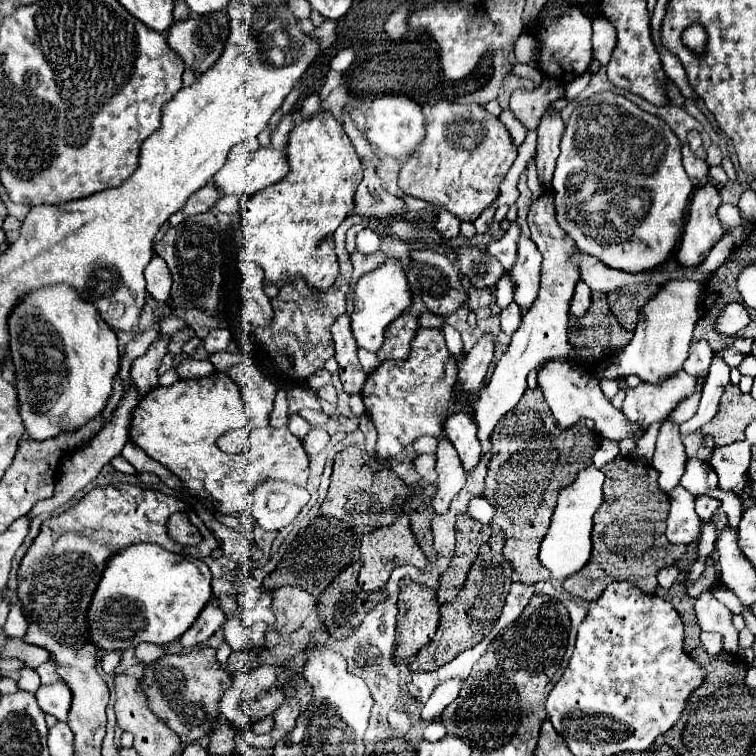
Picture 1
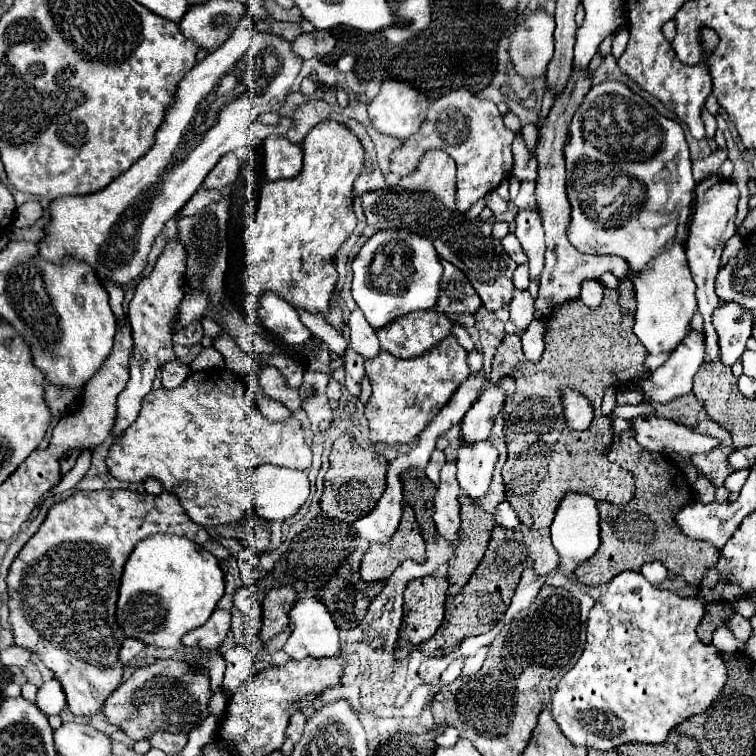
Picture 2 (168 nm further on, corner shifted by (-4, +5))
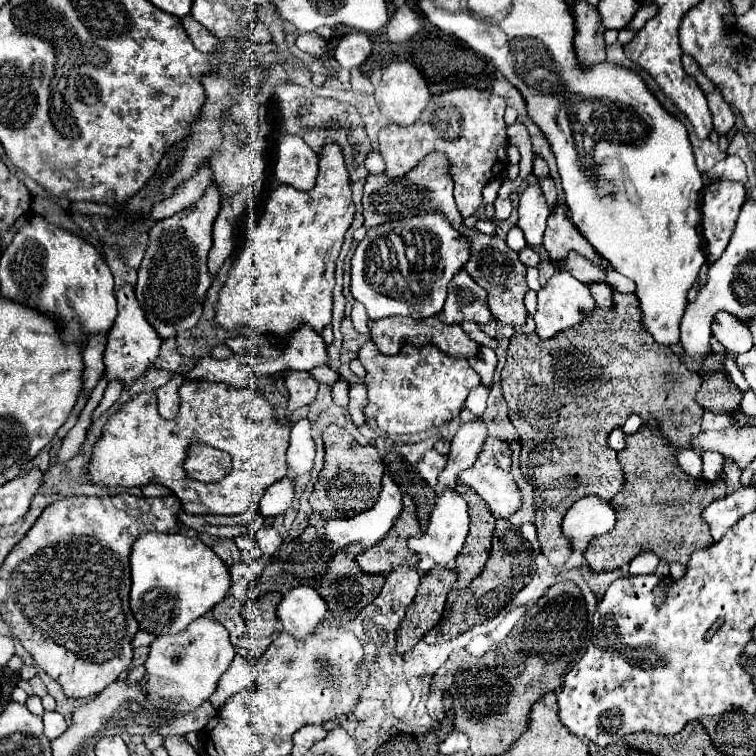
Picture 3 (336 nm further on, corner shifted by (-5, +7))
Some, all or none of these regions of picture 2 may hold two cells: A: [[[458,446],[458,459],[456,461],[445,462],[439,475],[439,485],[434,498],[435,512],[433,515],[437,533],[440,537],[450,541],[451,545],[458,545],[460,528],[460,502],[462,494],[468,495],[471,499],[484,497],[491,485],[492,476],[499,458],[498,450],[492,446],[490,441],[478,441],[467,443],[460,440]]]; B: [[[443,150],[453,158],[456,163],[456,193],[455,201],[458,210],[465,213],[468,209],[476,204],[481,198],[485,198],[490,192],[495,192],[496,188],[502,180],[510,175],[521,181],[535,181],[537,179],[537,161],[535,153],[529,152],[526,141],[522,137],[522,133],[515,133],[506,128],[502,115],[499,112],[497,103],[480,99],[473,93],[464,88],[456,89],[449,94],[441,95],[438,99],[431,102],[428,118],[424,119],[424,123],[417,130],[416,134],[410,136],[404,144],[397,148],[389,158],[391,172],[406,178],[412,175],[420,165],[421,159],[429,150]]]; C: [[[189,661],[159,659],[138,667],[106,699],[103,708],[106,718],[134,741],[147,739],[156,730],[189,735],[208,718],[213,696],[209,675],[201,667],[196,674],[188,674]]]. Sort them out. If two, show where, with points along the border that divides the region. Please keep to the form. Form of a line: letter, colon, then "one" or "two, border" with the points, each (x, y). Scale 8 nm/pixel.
A: two, border (455, 461), (456, 480), (462, 493)
B: two, border (515, 133), (510, 145), (513, 158), (511, 174)
C: one

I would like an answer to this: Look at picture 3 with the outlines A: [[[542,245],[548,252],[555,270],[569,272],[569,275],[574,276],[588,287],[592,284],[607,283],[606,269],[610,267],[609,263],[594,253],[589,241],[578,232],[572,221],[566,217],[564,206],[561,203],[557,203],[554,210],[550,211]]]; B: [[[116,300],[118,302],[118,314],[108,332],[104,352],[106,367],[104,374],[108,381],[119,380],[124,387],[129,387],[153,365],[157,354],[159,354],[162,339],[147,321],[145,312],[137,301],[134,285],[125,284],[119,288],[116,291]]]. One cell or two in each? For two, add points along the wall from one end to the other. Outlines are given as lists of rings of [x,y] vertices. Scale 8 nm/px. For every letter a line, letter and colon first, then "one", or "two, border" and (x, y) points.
A: two, border (553, 262), (562, 258), (570, 250), (573, 250), (588, 257), (605, 269)
B: one

